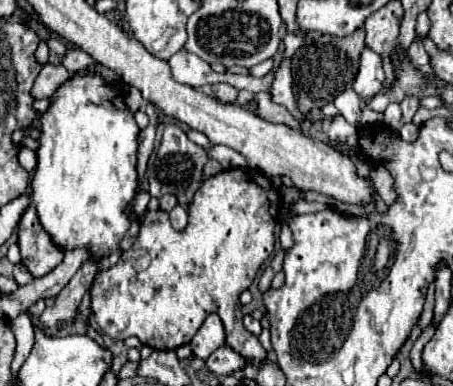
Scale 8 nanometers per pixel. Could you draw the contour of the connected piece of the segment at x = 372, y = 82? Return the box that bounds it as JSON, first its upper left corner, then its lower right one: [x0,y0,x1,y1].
[354,47,384,97]

